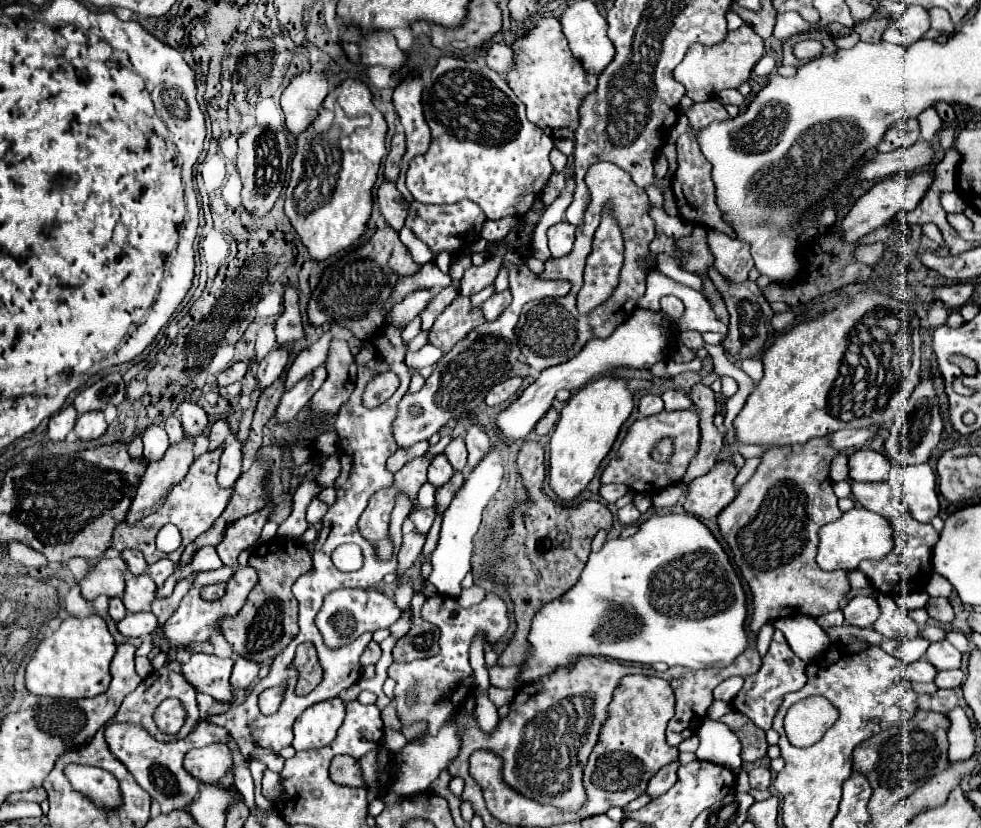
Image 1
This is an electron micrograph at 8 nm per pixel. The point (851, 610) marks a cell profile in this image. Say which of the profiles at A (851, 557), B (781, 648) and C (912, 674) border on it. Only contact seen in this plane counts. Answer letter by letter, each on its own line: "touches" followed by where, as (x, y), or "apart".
A: apart
B: apart
C: apart

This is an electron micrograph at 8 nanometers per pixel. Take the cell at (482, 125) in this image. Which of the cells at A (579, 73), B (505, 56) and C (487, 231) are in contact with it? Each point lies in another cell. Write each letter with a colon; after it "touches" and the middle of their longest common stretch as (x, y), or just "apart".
A: touches (525, 109)
B: touches (490, 67)
C: touches (502, 217)

